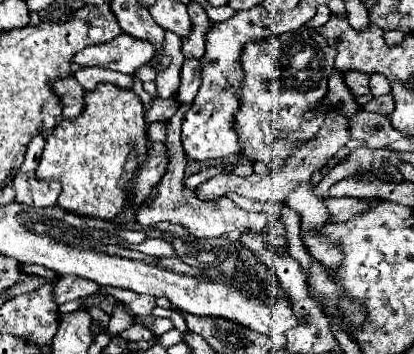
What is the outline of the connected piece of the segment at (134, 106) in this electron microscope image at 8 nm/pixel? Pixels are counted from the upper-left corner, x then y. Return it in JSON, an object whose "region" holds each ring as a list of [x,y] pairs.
{"region":[[[102,82],[102,86],[84,92],[84,114],[80,118],[60,120],[50,136],[46,136],[36,176],[62,184],[60,208],[80,216],[112,220],[126,204],[126,194],[118,188],[118,180],[124,174],[130,150],[138,150],[140,162],[146,156],[146,126],[140,98],[132,90]]]}

